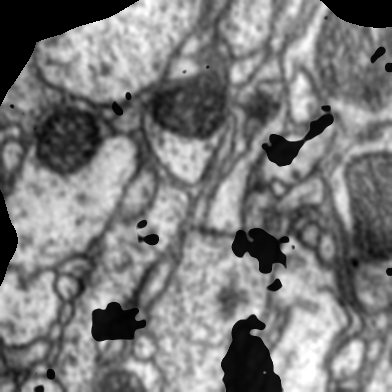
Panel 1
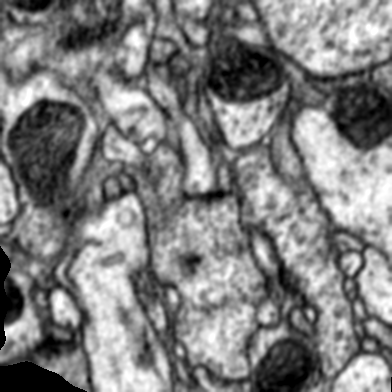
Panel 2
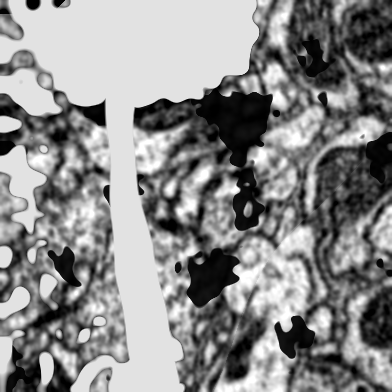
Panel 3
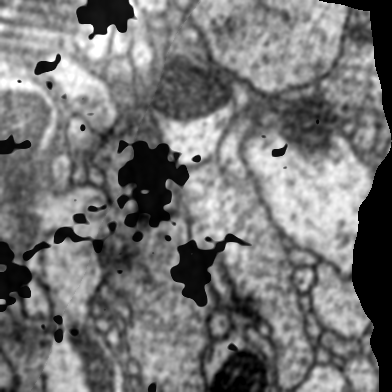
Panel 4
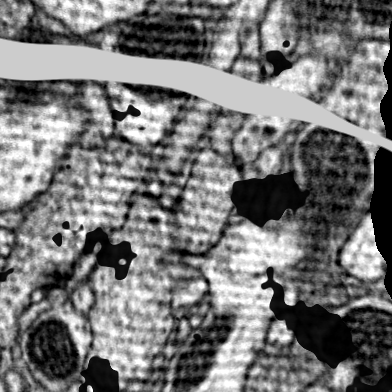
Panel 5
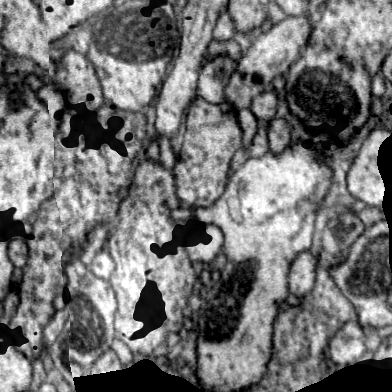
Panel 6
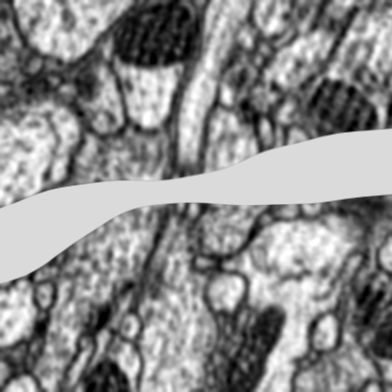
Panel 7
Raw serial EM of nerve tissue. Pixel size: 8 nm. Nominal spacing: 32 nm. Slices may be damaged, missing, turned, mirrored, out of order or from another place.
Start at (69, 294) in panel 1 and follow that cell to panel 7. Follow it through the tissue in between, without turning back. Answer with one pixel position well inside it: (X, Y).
(45, 293)

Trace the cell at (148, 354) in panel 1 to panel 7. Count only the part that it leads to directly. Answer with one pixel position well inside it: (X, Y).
(131, 327)

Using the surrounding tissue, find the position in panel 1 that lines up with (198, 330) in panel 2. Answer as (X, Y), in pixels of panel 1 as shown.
(213, 367)

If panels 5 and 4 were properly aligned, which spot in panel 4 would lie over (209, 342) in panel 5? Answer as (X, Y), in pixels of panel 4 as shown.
(87, 350)

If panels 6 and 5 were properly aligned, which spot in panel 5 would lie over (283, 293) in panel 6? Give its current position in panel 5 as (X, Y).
(261, 341)

